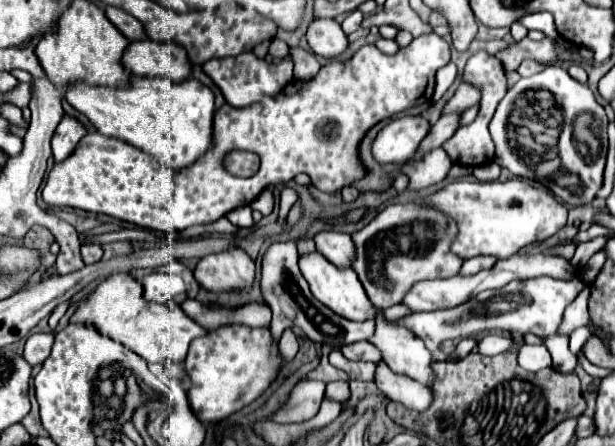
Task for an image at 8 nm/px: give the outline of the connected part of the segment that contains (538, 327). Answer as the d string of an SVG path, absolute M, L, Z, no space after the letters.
M577 275L573 281L563 281L563 279L553 279L553 277L535 277L535 279L527 279L527 281L511 281L509 285L505 285L505 287L501 287L501 289L493 289L493 291L483 291L483 293L479 293L477 297L473 297L473 301L467 301L465 305L459 305L457 309L447 309L447 311L433 311L433 313L413 313L411 317L407 317L405 321L399 321L401 325L405 325L405 327L409 327L415 335L419 335L423 341L425 341L425 347L433 353L433 357L435 357L435 351L437 351L437 347L439 347L439 343L443 341L443 339L457 339L457 337L473 337L475 333L479 333L479 331L489 331L489 329L497 329L497 331L509 331L509 329L517 329L517 331L523 331L523 333L533 333L533 335L539 335L539 337L545 337L545 347L547 347L549 353L552 357L552 367L555 367L557 371L563 371L563 373L573 373L575 371L575 367L577 367L577 359L571 355L571 351L569 351L569 339L567 337L559 337L555 331L557 331L557 327L561 325L561 319L563 319L563 311L565 311L565 307L569 305L569 303L573 303L575 301L575 297L581 293L585 289L585 281Z

